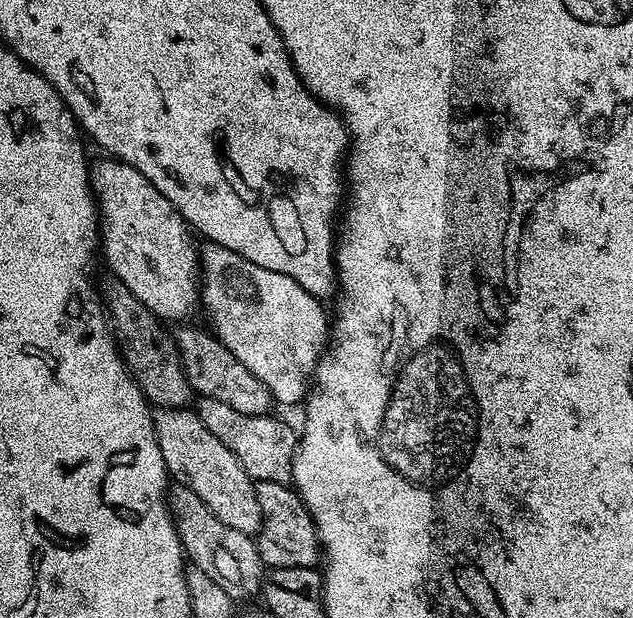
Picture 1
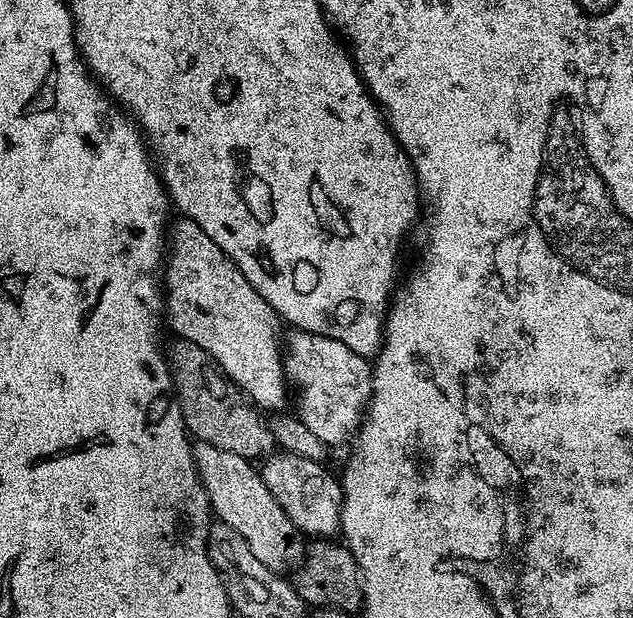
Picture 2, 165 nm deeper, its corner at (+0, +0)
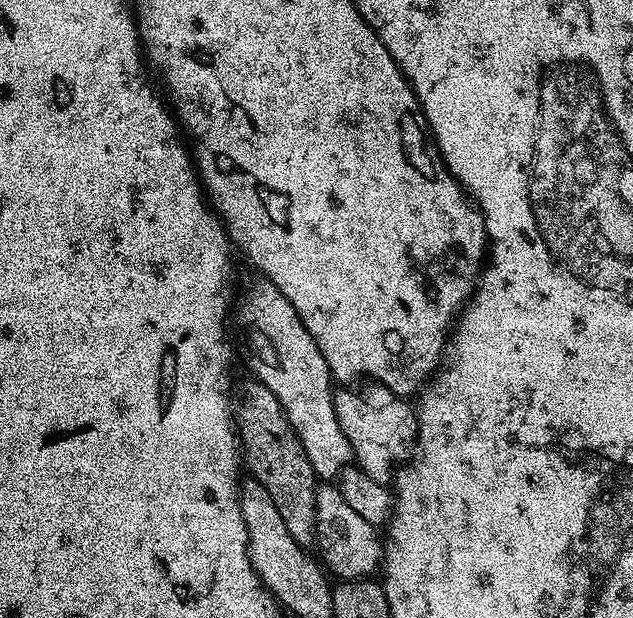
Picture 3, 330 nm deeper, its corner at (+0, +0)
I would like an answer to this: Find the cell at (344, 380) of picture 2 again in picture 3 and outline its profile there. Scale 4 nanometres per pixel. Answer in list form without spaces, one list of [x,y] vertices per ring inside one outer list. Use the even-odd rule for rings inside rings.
[[[368,382],[360,387],[364,386],[365,388],[360,388],[357,392],[340,390],[344,392],[335,393],[338,422],[350,442],[355,463],[359,468],[370,474],[374,482],[391,485],[394,480],[394,469],[409,459],[408,451],[411,448],[413,451],[417,443],[420,431],[418,412],[413,405],[412,408],[408,405],[411,403],[405,397],[396,396],[381,384]]]

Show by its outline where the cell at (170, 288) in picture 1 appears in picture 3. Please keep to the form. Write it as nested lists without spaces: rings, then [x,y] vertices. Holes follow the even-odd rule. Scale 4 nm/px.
[[[256,278],[252,284],[252,293],[241,302],[240,324],[244,327],[244,336],[248,339],[249,346],[252,347],[248,352],[251,375],[271,390],[274,398],[278,398],[284,408],[284,417],[298,434],[306,450],[306,458],[310,458],[310,464],[314,466],[317,477],[324,482],[335,481],[340,471],[353,463],[354,453],[338,422],[332,371],[328,369],[322,350],[318,350],[318,342],[310,338],[310,330],[306,330],[302,318],[298,318],[298,310],[290,306],[290,298],[286,298],[286,294],[278,290],[278,286],[263,278]]]

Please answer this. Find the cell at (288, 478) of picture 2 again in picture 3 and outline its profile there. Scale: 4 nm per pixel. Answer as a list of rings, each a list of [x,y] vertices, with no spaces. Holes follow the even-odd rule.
[[[324,482],[316,489],[316,531],[314,542],[320,546],[319,559],[323,567],[333,577],[341,581],[367,580],[373,575],[372,571],[379,569],[382,564],[382,536],[378,533],[377,525],[366,522],[353,510],[346,498],[342,498],[339,487],[332,482]]]

